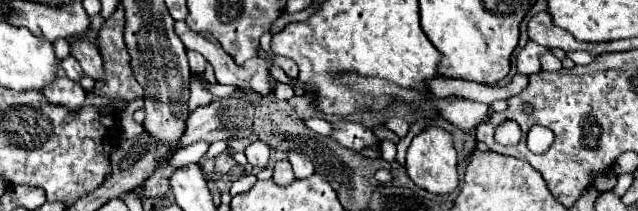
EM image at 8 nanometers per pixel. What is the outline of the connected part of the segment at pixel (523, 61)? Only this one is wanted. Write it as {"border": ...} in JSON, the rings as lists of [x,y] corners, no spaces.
{"border":[[[529,41],[517,55],[517,73],[521,75],[533,75],[537,71],[541,71],[541,63],[539,63],[539,55],[545,53],[547,49]]]}

